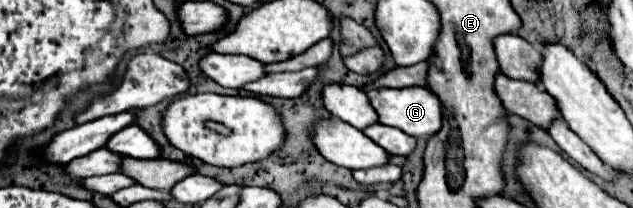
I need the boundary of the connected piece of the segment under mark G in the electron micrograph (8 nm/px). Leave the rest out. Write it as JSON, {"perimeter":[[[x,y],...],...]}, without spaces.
{"perimeter":[[[406,87],[406,89],[382,89],[378,97],[372,99],[372,107],[378,111],[380,123],[396,127],[412,137],[432,137],[442,127],[442,101],[430,93],[426,87]]]}

